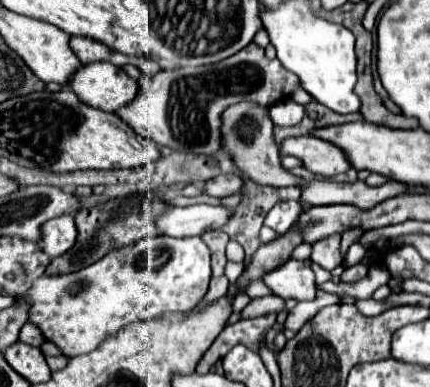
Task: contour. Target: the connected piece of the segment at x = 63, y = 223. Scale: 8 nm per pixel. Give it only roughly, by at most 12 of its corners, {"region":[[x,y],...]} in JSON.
{"region":[[71,215],[43,225],[43,251],[49,259],[67,253],[77,241]]}

